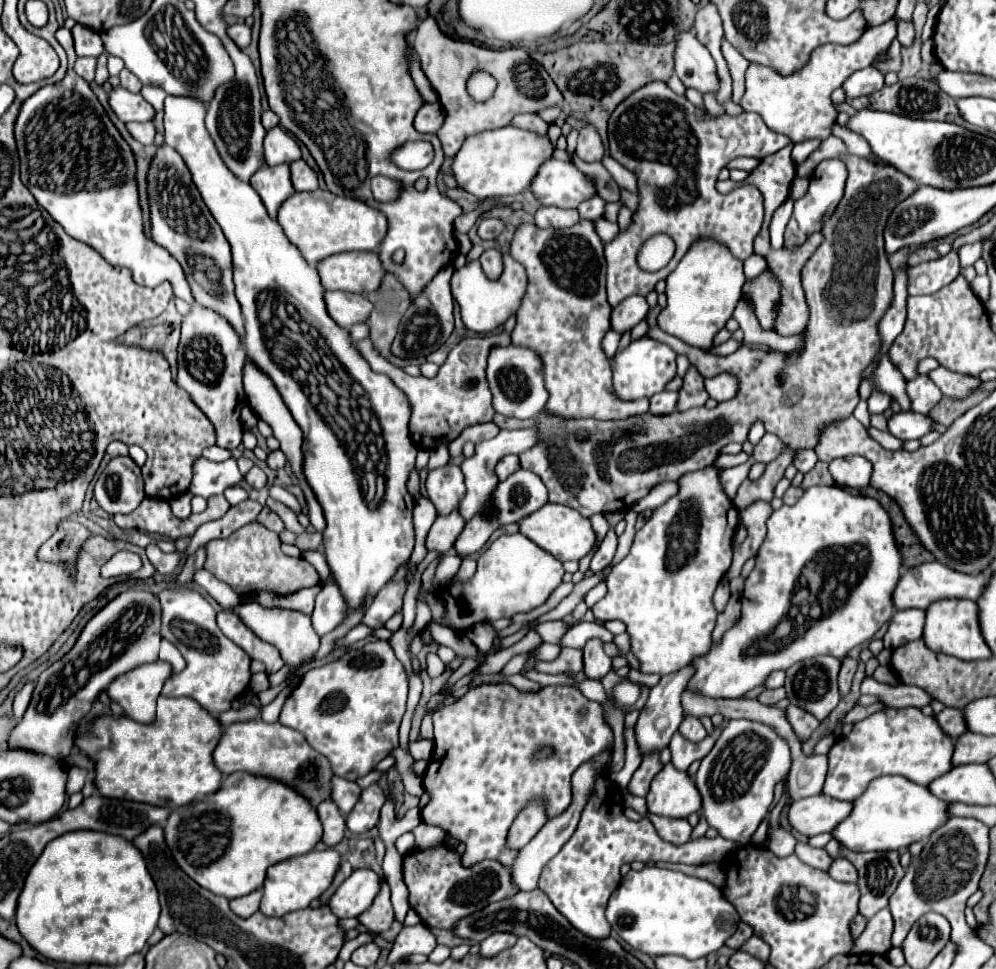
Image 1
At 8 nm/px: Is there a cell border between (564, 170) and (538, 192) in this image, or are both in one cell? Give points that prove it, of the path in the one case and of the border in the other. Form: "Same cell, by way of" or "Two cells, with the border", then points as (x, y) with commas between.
Same cell, by way of (568, 177)

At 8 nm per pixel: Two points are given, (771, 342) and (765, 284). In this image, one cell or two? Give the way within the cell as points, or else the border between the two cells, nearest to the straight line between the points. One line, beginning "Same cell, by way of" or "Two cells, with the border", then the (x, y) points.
Two cells, with the border (743, 296), (750, 298), (750, 300), (752, 301), (756, 316), (761, 326), (769, 331), (772, 330)

